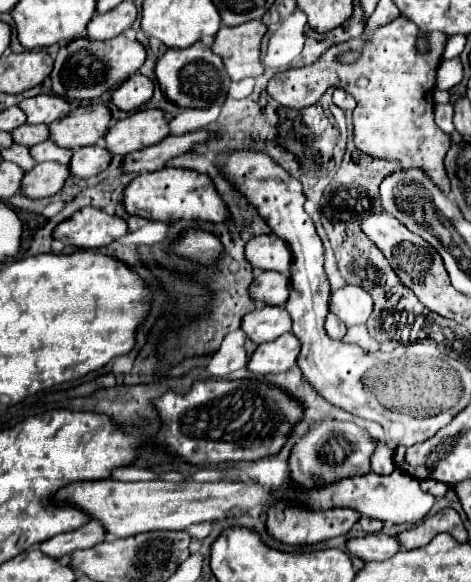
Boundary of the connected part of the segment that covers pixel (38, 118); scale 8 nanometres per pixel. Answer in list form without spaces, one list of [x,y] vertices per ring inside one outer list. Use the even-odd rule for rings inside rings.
[[[39,94],[35,98],[23,100],[19,106],[27,114],[29,124],[51,124],[71,112],[71,104],[61,96]]]

